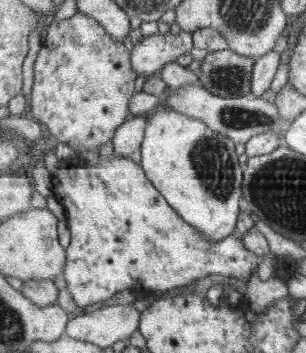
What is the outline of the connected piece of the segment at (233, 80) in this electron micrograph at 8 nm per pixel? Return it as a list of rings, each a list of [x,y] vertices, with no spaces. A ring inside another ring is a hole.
[[[231,48],[204,53],[199,77],[205,89],[226,98],[251,96],[251,75],[255,59]]]

